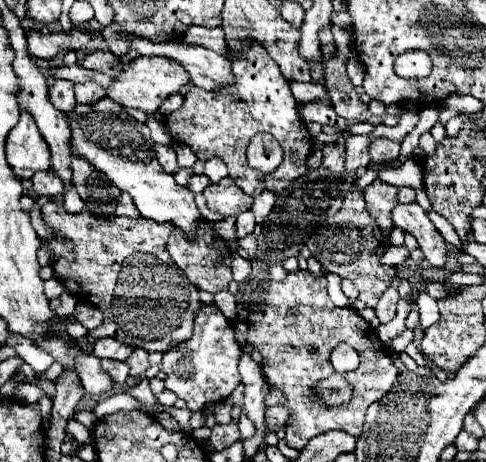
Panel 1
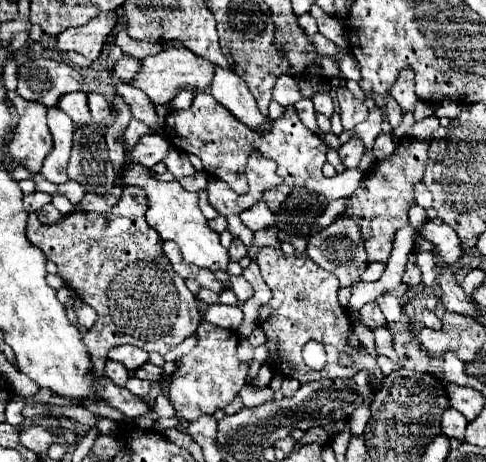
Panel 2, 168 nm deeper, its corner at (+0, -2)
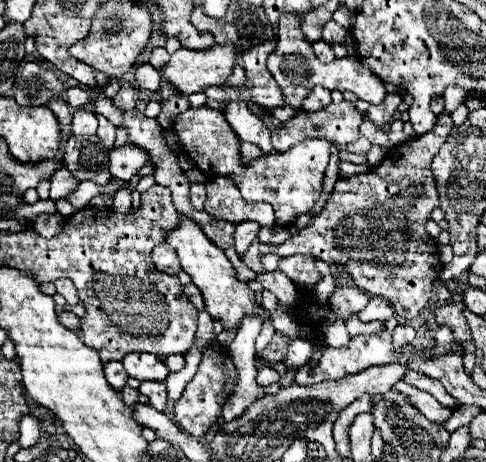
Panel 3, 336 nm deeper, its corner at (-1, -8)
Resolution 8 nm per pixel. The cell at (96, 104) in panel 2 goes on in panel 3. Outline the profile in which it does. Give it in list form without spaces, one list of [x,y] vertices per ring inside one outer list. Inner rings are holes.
[[[98,116],[98,122],[100,122],[100,126],[98,126],[98,138],[110,150],[114,146],[114,140],[116,140],[116,128],[104,116]]]

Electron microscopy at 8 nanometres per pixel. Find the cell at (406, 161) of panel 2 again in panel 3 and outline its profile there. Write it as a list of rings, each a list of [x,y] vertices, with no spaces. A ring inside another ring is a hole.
[[[442,112],[428,134],[394,146],[374,170],[338,180],[324,210],[312,216],[310,224],[296,236],[281,245],[271,245],[270,252],[278,256],[308,252],[308,256],[326,264],[344,264],[360,290],[390,300],[398,316],[412,320],[428,304],[432,288],[440,280],[438,242],[434,248],[434,240],[426,230],[432,210],[438,208],[430,164],[452,126],[450,114]]]

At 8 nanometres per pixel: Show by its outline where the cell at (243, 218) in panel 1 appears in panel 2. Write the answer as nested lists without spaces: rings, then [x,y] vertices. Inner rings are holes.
[[[233,238],[233,242],[231,242],[231,248],[229,248],[229,258],[233,260],[233,262],[239,262],[243,256],[247,254],[247,248],[245,248],[245,244],[239,240],[239,238]]]

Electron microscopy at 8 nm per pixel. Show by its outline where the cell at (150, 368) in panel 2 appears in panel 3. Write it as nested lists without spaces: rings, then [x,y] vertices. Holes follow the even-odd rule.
[[[142,382],[140,384],[140,394],[148,396],[148,404],[160,412],[168,410],[168,392],[164,382]]]

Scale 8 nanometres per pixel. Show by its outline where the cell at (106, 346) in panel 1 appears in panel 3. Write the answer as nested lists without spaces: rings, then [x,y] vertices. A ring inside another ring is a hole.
[[[128,354],[122,360],[126,372],[144,382],[144,380],[154,380],[154,382],[164,382],[170,374],[168,366],[164,362],[160,362],[154,354]]]

